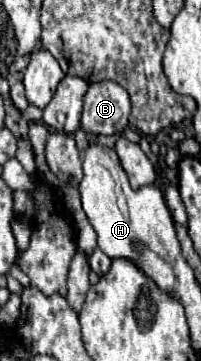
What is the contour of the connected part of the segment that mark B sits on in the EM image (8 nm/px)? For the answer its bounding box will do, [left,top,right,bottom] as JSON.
[82,81,130,135]

